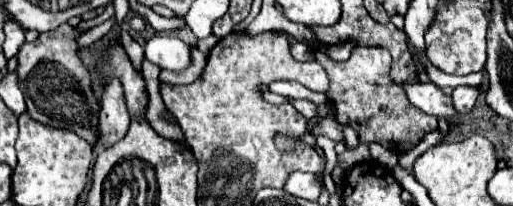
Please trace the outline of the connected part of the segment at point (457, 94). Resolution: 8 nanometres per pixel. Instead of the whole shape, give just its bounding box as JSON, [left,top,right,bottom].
[453,85,481,113]

